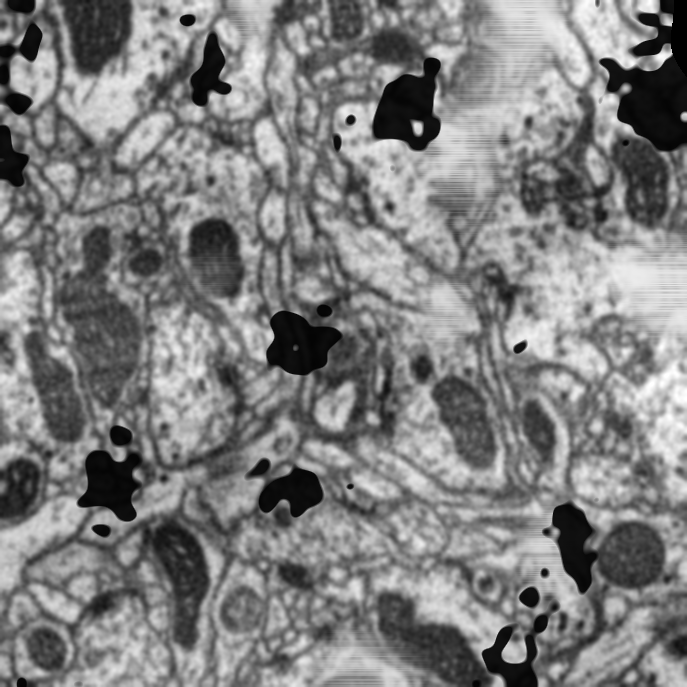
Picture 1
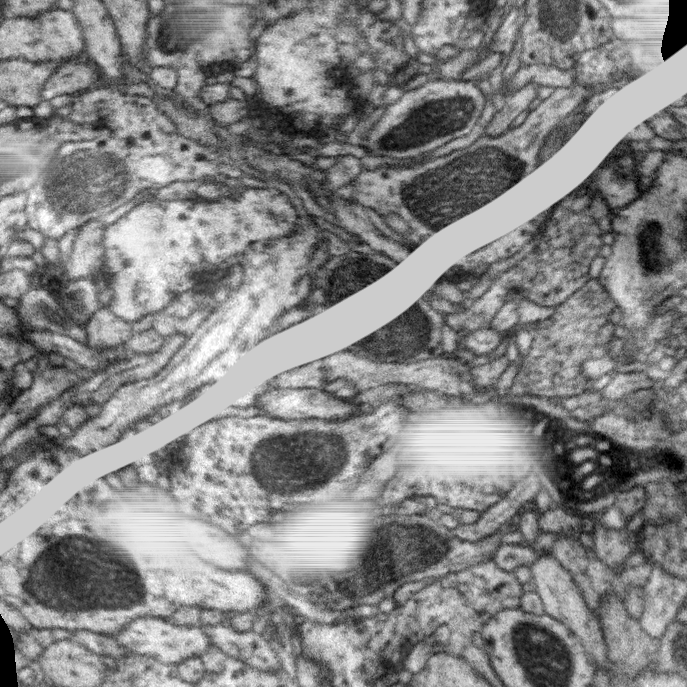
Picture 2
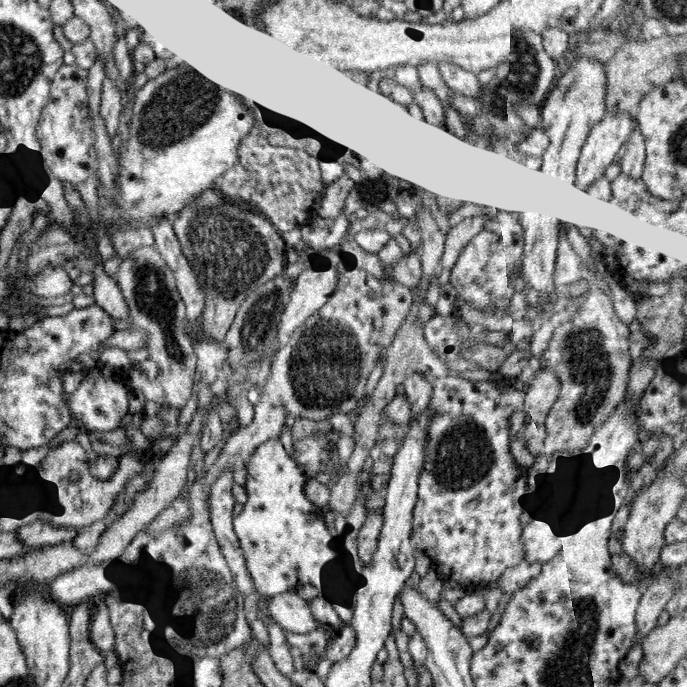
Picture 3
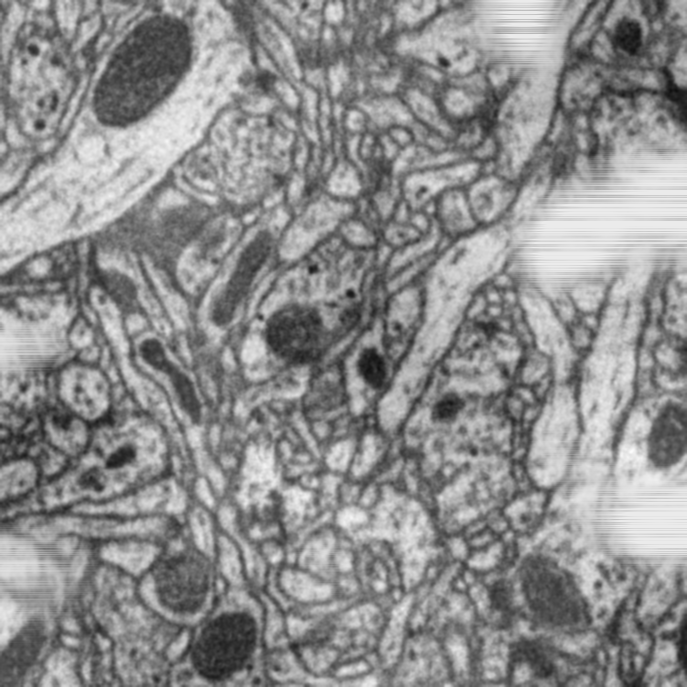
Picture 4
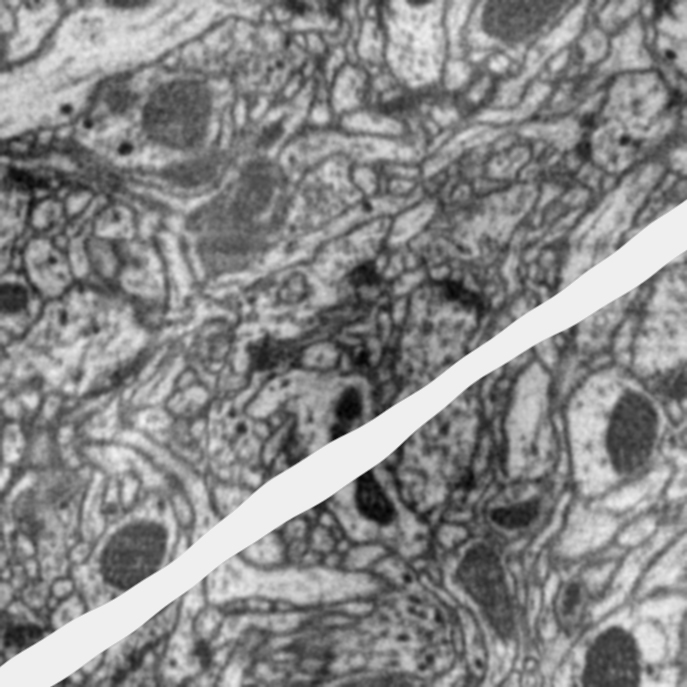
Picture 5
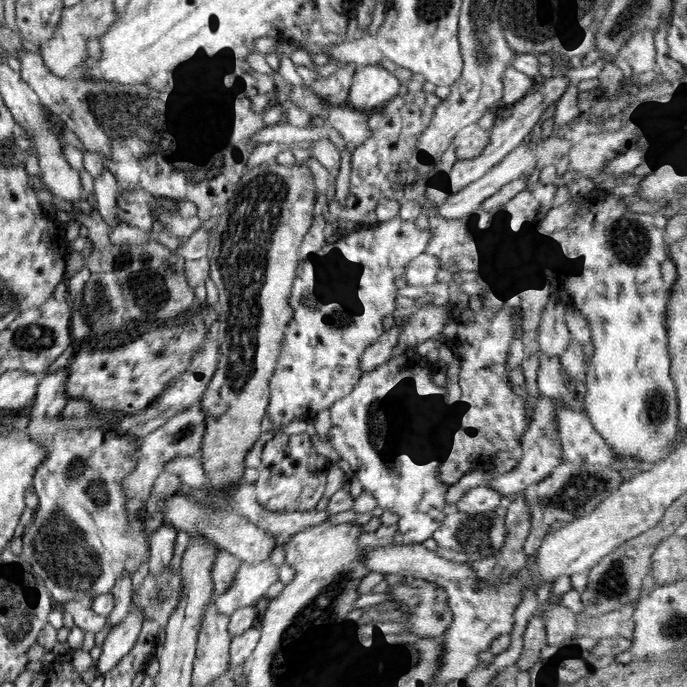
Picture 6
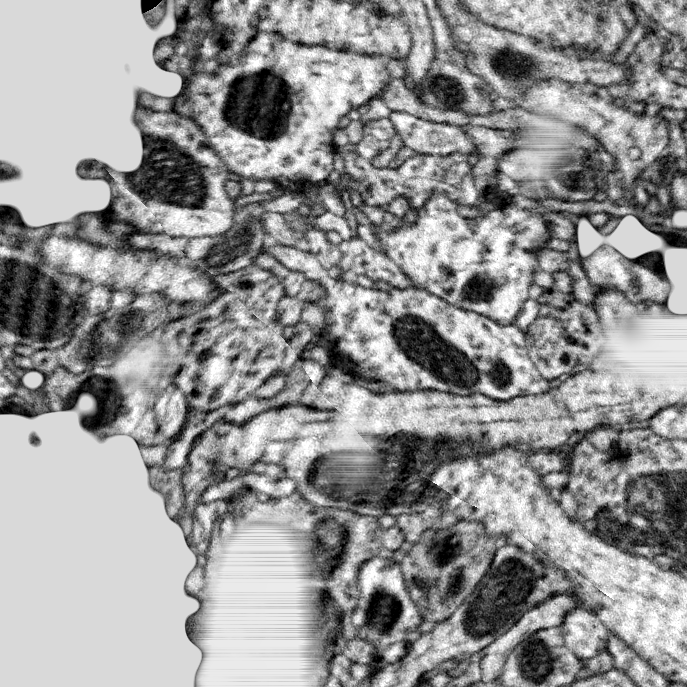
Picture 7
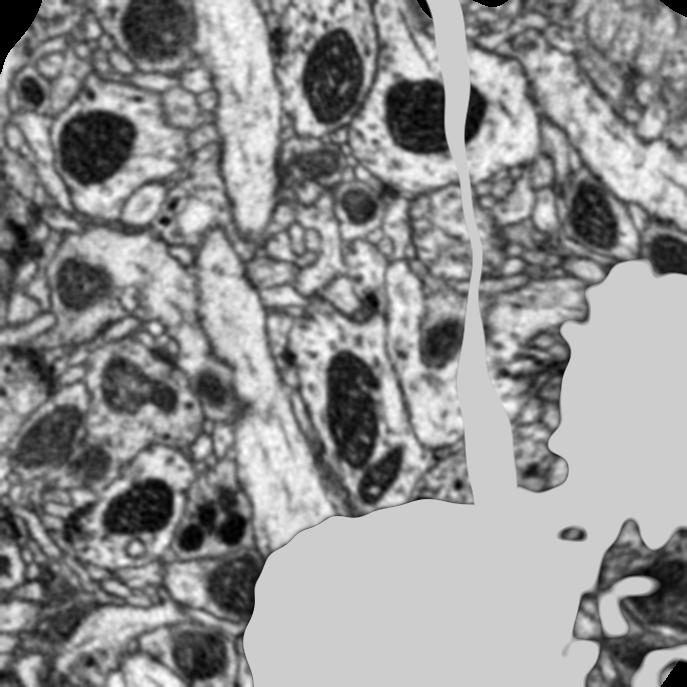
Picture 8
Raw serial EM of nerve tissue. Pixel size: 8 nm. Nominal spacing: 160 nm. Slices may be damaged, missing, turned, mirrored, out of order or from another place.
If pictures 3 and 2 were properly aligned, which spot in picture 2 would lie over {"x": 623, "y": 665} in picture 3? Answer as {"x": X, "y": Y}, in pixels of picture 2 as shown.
{"x": 77, "y": 629}

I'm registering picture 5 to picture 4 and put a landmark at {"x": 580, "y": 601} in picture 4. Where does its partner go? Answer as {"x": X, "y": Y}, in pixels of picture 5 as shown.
{"x": 517, "y": 608}

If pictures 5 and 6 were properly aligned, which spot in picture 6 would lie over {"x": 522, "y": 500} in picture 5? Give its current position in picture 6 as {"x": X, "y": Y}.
{"x": 552, "y": 487}

